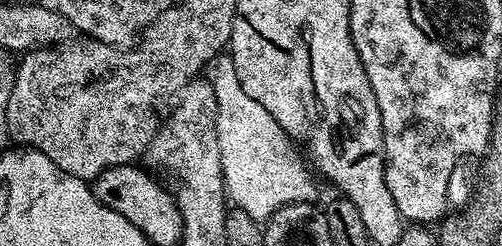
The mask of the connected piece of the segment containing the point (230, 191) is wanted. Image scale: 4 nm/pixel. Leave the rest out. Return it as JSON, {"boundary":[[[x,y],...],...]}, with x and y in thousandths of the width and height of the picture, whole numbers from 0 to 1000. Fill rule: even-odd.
{"boundary":[[[454,224],[436,228],[424,280],[422,341],[434,439],[430,549],[456,829],[468,850],[484,850],[504,898],[528,907],[558,841],[600,817],[624,821],[633,768],[618,724],[612,659],[594,642],[596,610],[570,553],[558,500],[550,500],[550,484],[542,484],[542,467],[534,467],[534,451],[526,451],[526,435],[486,370],[486,354],[478,354],[466,244]]]}

